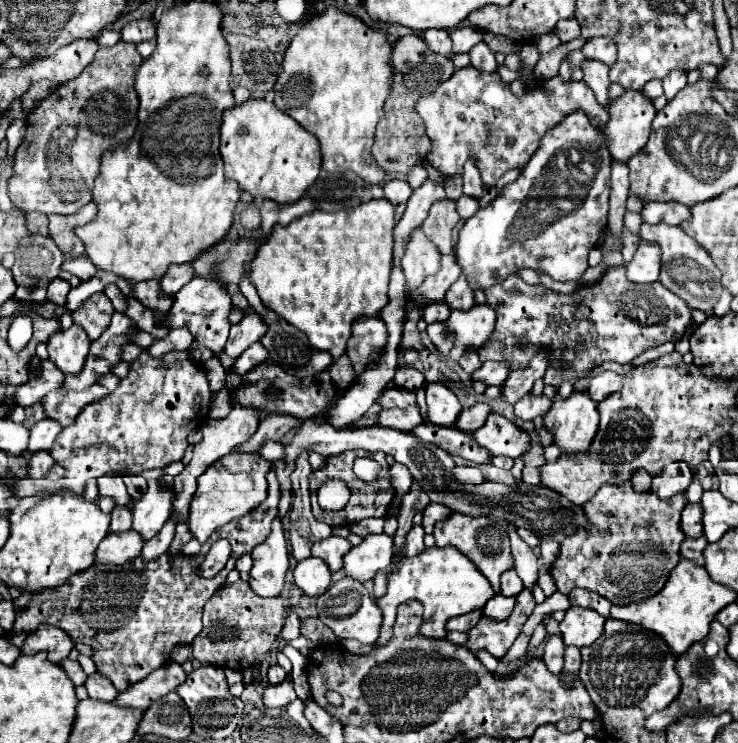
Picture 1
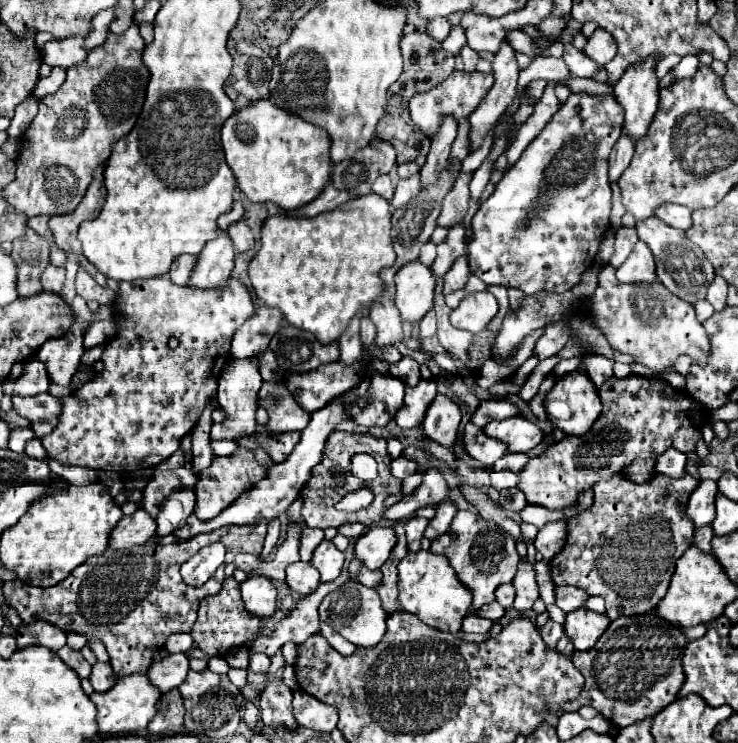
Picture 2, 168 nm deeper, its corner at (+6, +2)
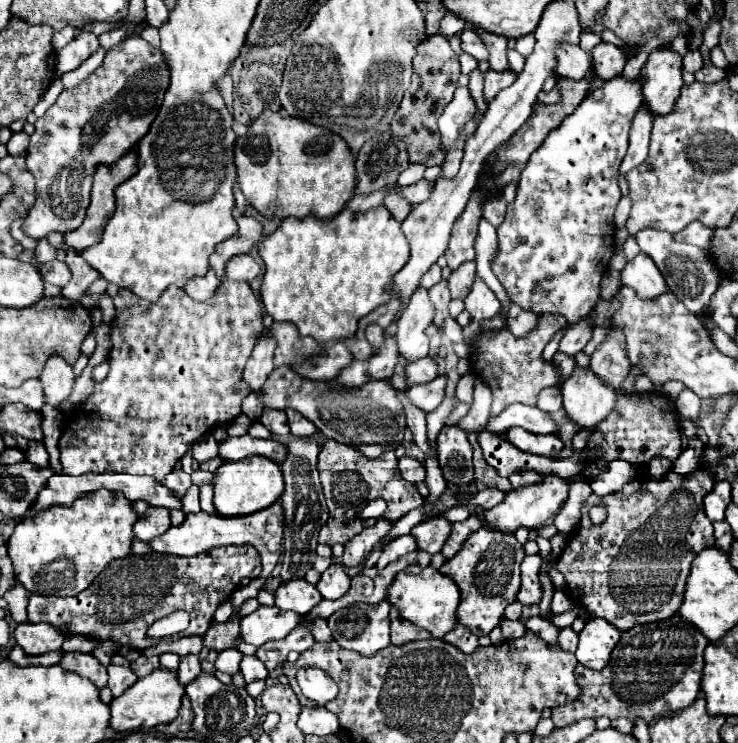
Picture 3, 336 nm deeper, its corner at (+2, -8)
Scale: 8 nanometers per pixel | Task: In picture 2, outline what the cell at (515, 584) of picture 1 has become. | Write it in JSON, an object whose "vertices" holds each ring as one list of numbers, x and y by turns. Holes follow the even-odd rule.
{"vertices":[[509,582,509,584,499,586,499,588,495,590,495,596,497,596,497,602,499,602,503,608,511,608,513,598,515,598,515,588,513,588,513,584]]}

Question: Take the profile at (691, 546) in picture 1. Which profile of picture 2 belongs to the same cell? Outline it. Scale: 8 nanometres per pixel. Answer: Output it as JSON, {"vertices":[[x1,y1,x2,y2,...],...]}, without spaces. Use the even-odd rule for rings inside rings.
{"vertices":[[711,526,697,528,697,530,695,530,695,536,693,536,693,546,699,548,701,552,711,552,711,538,713,538]]}

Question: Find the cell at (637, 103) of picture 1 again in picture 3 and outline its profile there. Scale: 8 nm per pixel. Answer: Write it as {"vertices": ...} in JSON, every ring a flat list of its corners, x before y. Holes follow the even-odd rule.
{"vertices":[[653,50,641,70,643,98,653,114,665,114,673,108,683,86,681,54,675,50]]}

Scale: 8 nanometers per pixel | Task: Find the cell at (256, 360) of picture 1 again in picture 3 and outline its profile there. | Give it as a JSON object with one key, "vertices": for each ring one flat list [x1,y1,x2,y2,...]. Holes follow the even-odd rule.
{"vertices":[[281,366,271,372,269,380,261,388,261,394,265,406,277,410,293,408,301,412,323,436,357,448,365,458,377,458,387,450,397,450,397,446,403,442,405,414,401,412,397,390,385,380,373,380,359,388,349,388,329,382,311,382,301,378,289,366]]}

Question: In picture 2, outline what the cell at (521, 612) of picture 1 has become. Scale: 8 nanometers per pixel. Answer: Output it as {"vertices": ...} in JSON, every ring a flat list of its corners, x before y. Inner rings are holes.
{"vertices":[[527,560,519,562,519,570,517,570,515,578,513,578,513,584,515,584,515,590,517,590,513,608,519,614,523,614,523,612,531,610,533,602,539,598,539,588,537,588,537,582,535,582,533,564,529,564]]}

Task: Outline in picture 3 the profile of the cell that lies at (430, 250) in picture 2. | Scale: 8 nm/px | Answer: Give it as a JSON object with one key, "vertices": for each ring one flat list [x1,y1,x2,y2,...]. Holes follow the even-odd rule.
{"vertices":[[433,264,433,266,429,268,429,272,421,278,421,286,429,290,429,288,431,288,431,286,435,286,439,280,441,280,441,268,439,268,437,264]]}

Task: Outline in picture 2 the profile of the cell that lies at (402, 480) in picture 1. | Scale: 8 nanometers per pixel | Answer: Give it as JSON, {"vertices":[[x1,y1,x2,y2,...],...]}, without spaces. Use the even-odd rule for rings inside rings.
{"vertices":[[401,456,391,462,391,474,399,480,405,480,407,476,411,476,415,472,417,472,417,464,415,462,405,462,405,458,401,458]]}

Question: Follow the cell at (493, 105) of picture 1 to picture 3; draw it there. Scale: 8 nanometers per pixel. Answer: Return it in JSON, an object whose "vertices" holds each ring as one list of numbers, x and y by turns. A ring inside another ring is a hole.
{"vertices":[[487,70,485,72,485,100,493,100,497,96,499,90,511,86,515,82,517,74,513,70,505,70,505,72,495,72,495,70]]}

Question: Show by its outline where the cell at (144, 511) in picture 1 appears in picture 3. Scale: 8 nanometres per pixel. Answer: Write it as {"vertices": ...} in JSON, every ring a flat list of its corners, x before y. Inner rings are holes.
{"vertices":[[175,468,165,478,165,486,169,490,173,490,177,496,184,496,189,488,189,484,192,484,190,474,184,472,181,468]]}

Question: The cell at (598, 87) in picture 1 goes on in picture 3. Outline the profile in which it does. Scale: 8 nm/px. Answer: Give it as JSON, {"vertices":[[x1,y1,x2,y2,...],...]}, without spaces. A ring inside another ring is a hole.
{"vertices":[[559,44,557,46,557,68,559,76,581,80,591,70,591,54,581,50,577,44]]}

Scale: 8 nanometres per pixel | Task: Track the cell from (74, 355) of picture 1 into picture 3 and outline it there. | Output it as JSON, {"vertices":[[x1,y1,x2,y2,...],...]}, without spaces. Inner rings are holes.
{"vertices":[[51,356,39,376,39,380,43,382,43,400,55,408,59,408,61,402,67,400,75,376,73,376,73,368,69,364,65,364,65,360,61,360,59,356]]}

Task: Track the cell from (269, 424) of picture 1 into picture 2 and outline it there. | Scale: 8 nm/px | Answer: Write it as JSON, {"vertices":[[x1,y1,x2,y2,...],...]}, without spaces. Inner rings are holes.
{"vertices":[[263,382,259,404,267,406,269,420,265,428,269,432,285,432,285,430,303,430,309,424,309,414,305,414,293,396,289,396,285,384,281,382]]}

